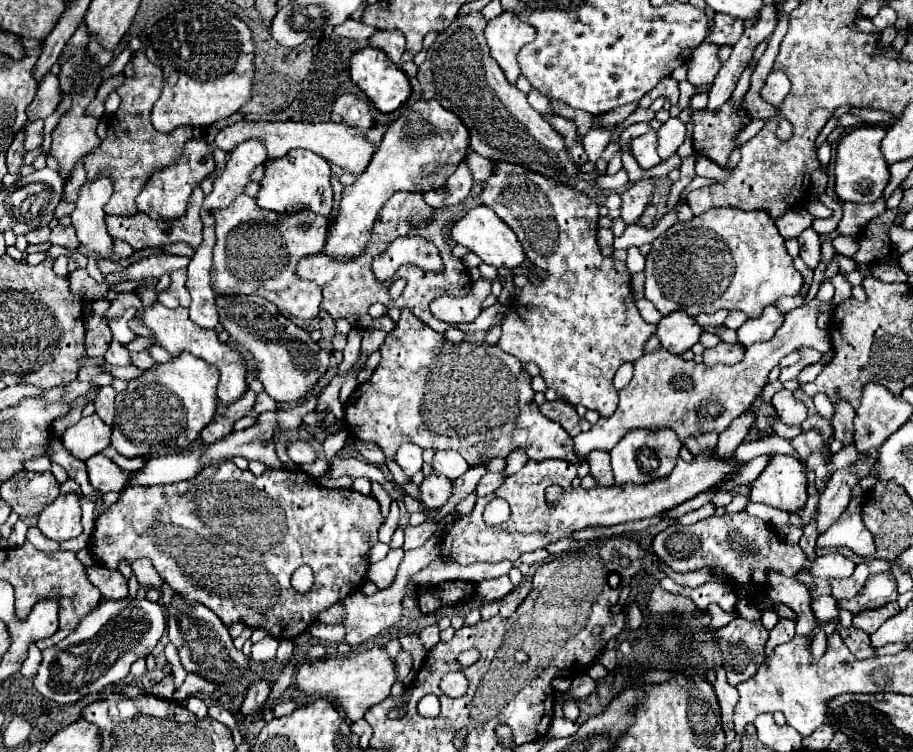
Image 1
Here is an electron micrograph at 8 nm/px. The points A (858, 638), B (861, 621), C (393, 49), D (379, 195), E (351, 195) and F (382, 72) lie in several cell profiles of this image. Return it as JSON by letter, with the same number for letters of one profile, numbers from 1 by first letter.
{"A":1,"B":2,"C":3,"D":4,"E":4,"F":5}

